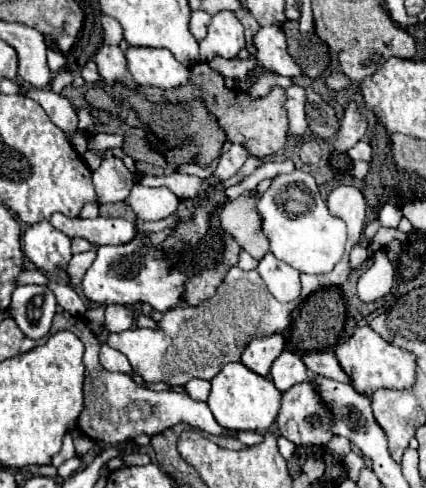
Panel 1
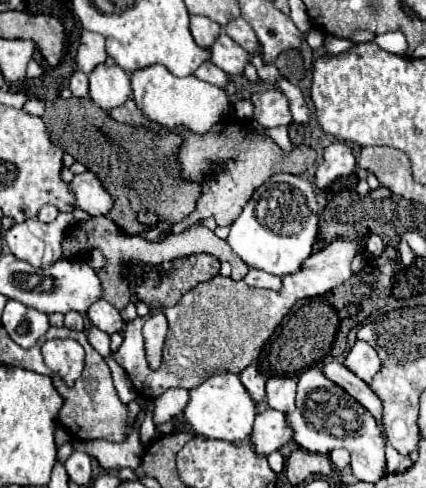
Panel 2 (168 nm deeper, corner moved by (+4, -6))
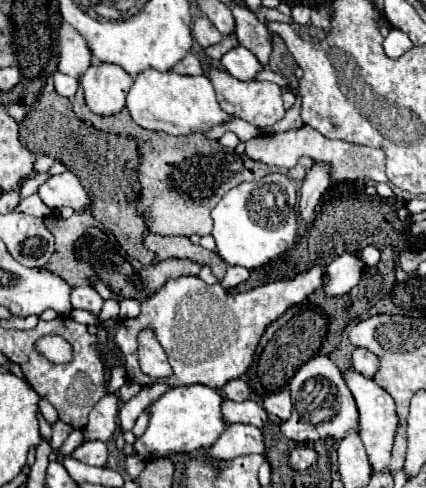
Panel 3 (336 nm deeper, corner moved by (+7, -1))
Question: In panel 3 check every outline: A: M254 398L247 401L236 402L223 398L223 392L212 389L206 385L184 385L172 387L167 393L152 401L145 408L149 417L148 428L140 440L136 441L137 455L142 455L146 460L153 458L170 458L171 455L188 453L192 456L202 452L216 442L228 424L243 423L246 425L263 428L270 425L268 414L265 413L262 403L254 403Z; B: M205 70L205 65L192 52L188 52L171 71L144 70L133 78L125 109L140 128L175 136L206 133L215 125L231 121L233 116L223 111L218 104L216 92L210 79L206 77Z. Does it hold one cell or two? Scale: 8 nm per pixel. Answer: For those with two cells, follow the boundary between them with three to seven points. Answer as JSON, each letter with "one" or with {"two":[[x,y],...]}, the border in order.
{"A":{"two":[[223,398],[220,404],[220,411],[222,419],[227,424]]},"B":{"two":[[171,70],[180,74],[204,74]]}}

